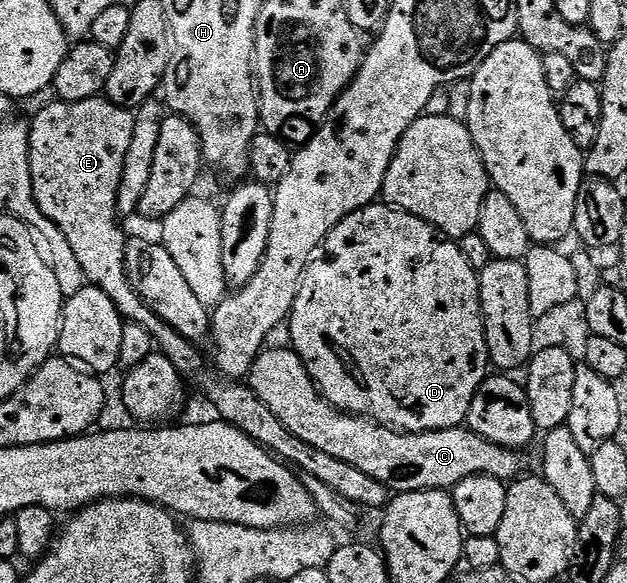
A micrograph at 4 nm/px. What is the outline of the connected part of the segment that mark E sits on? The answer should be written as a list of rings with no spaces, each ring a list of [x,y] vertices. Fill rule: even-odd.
[[[101,96],[88,98],[82,102],[58,100],[52,102],[47,108],[43,108],[39,113],[32,115],[31,118],[29,167],[31,168],[33,198],[37,201],[38,208],[61,229],[63,236],[67,236],[67,244],[71,244],[75,256],[79,259],[79,264],[83,264],[86,283],[97,287],[105,294],[108,301],[116,304],[118,312],[126,322],[142,325],[153,338],[156,349],[165,354],[167,360],[171,360],[171,364],[175,364],[182,379],[197,378],[198,384],[209,397],[210,404],[217,409],[216,417],[220,421],[228,422],[230,426],[239,428],[239,432],[243,432],[248,438],[264,446],[270,454],[284,460],[301,474],[315,476],[315,480],[323,480],[323,484],[327,484],[327,488],[335,488],[335,492],[339,492],[339,496],[343,496],[347,500],[355,500],[355,504],[375,511],[380,511],[388,506],[391,492],[386,486],[379,484],[379,480],[367,476],[367,472],[359,472],[359,468],[355,468],[343,460],[335,460],[335,456],[330,456],[328,452],[319,452],[319,448],[311,448],[311,444],[299,440],[299,436],[295,436],[295,432],[287,432],[287,428],[283,428],[283,424],[279,424],[279,416],[275,416],[275,412],[271,412],[271,408],[267,408],[267,404],[263,404],[263,400],[259,400],[259,396],[253,391],[252,386],[241,380],[218,376],[216,373],[213,373],[214,375],[205,374],[205,362],[201,359],[200,352],[197,351],[200,349],[177,334],[172,327],[157,316],[132,287],[124,264],[127,234],[117,227],[117,218],[119,219],[117,193],[119,192],[119,180],[123,176],[123,164],[127,160],[127,148],[131,148],[133,139],[133,120],[134,115],[130,111]]]

